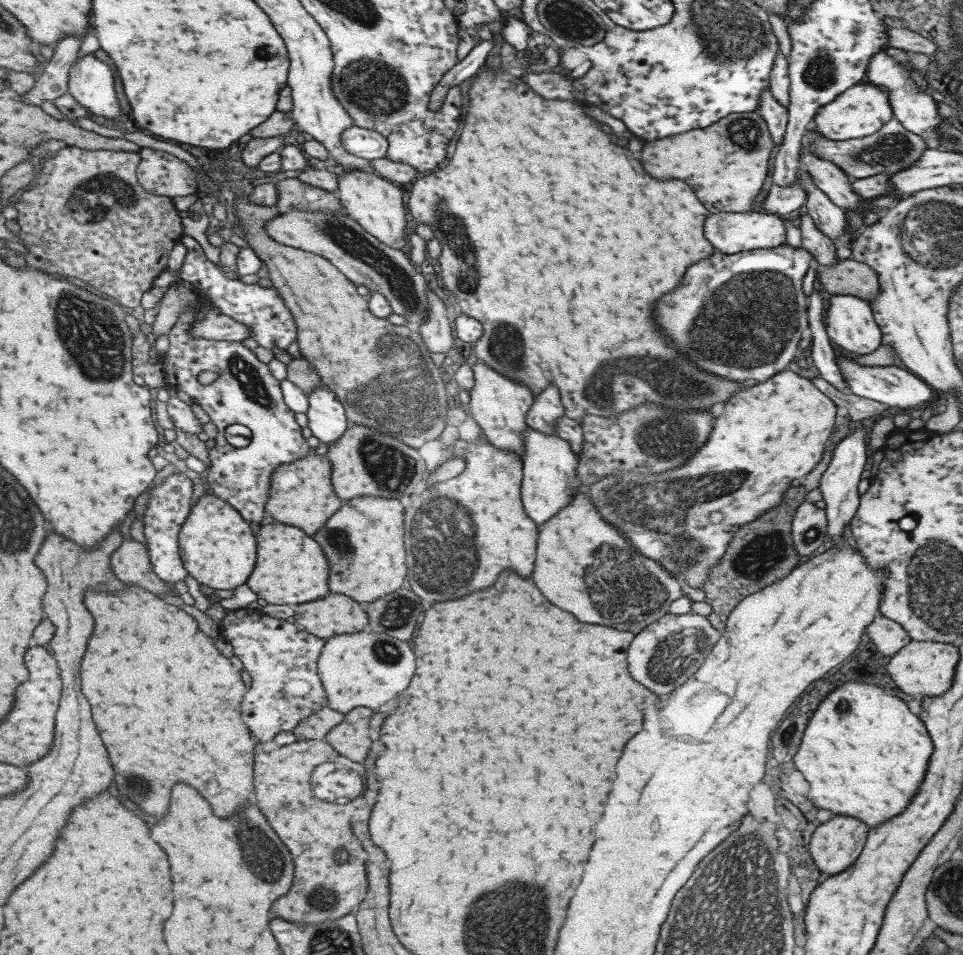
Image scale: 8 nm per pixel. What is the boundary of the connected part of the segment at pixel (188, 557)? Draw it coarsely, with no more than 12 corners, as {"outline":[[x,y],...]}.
{"outline":[[200,497],[180,535],[188,574],[243,586],[257,564],[249,523]]}

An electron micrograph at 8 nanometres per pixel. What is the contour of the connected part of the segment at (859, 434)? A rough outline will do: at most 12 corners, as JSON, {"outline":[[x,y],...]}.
{"outline":[[853,428],[832,450],[818,489],[827,544],[842,544],[858,507],[867,438]]}

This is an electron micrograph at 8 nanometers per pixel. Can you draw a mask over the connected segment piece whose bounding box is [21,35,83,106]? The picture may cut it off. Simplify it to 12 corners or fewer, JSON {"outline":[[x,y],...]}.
{"outline":[[77,35],[53,46],[33,88],[21,94],[41,106],[65,96],[80,58]]}

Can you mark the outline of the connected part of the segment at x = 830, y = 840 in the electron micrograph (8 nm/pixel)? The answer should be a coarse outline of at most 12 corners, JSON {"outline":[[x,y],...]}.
{"outline":[[834,815],[819,824],[809,855],[819,873],[846,871],[868,826]]}

